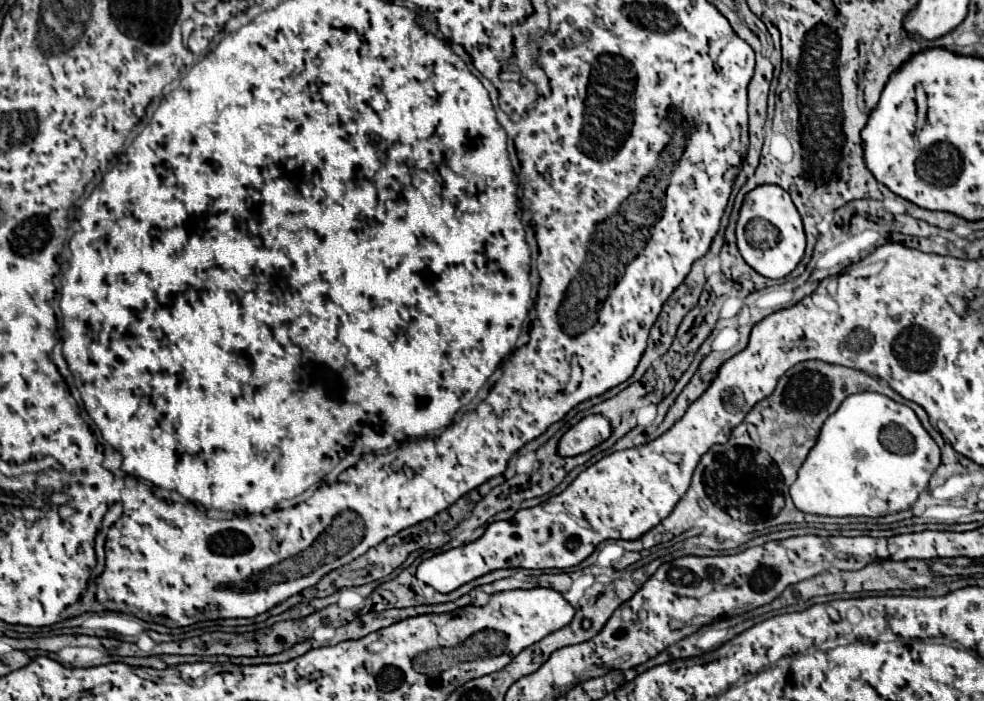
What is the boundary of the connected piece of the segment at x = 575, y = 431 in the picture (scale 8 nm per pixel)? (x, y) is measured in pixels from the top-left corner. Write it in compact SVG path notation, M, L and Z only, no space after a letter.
M588 415L566 431L566 435L560 439L558 453L562 457L574 457L586 453L592 447L606 441L610 435L612 425L608 423L608 419L604 419L604 415Z

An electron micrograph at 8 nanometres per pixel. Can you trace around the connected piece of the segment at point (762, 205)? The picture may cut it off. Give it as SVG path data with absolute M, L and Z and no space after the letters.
M762 185L750 191L740 209L740 219L736 225L738 249L744 261L764 277L782 279L796 269L806 249L806 235L802 227L802 217L794 207L790 195L778 185Z

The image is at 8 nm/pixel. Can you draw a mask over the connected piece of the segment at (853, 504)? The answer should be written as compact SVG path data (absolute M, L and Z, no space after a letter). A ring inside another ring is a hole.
M854 393L826 419L790 495L802 513L884 517L910 509L938 465L940 449L908 405L880 393ZM856 451L862 451L862 457L856 457Z

